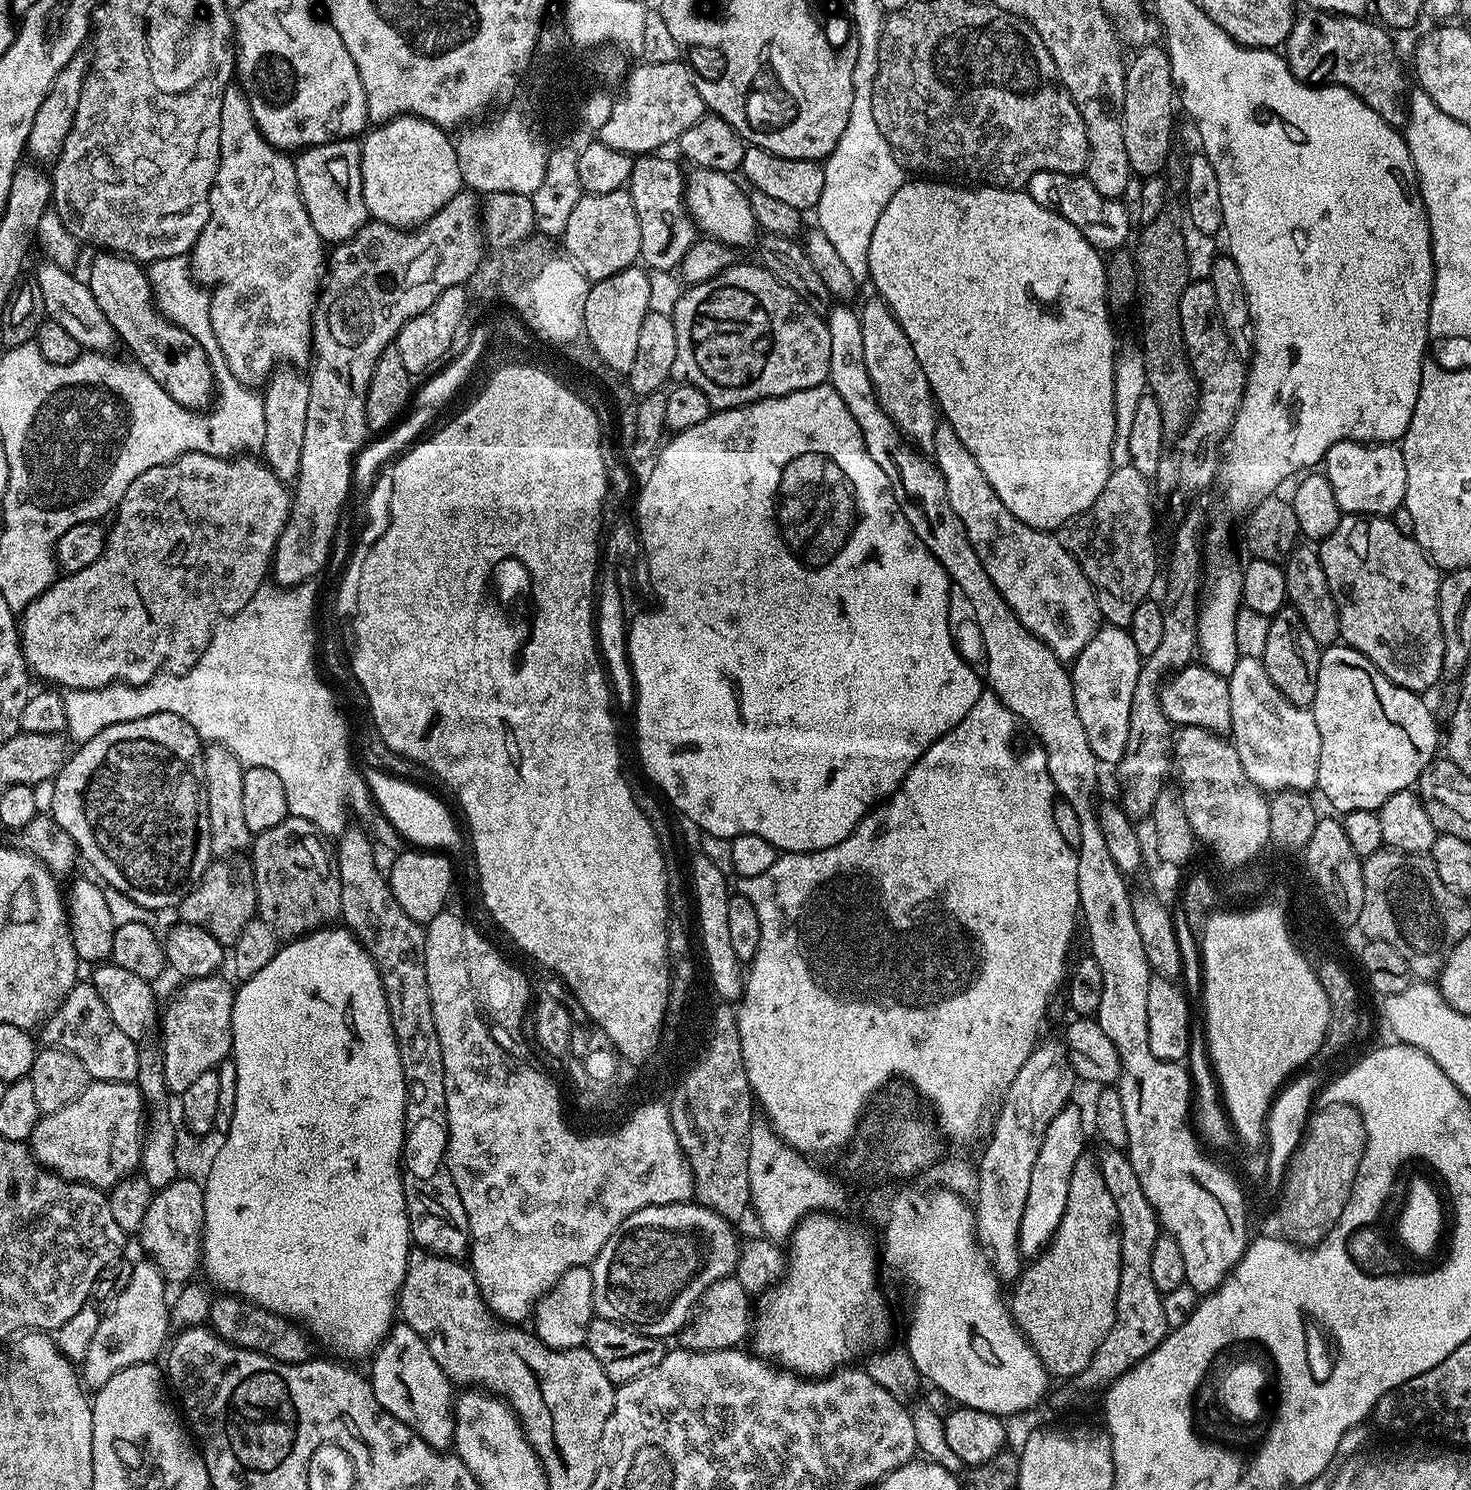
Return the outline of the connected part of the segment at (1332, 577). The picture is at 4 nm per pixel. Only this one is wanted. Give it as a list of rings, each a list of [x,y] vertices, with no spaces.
[[[1341,515],[1334,534],[1323,540],[1318,551],[1338,612],[1340,640],[1370,658],[1390,682],[1411,692],[1427,693],[1427,688],[1434,687],[1436,678],[1441,677],[1444,660],[1438,598],[1441,573],[1436,565],[1413,537],[1402,534],[1391,519],[1382,516]]]

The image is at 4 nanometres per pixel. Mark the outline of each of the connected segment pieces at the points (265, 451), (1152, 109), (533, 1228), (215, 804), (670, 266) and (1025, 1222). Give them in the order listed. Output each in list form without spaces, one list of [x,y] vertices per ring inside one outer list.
[[[296,366],[277,367],[276,371],[268,377],[262,392],[266,410],[265,437],[260,449],[262,458],[271,472],[285,482],[293,481],[299,475],[302,434],[306,434],[306,410],[311,393],[307,375]]]
[[[1149,42],[1143,46],[1135,49],[1136,57],[1133,60],[1129,59],[1126,64],[1126,71],[1124,74],[1124,101],[1122,102],[1122,139],[1126,142],[1126,158],[1130,158],[1130,166],[1135,175],[1142,178],[1159,175],[1165,171],[1166,165],[1170,159],[1168,151],[1172,148],[1172,100],[1177,99],[1178,89],[1172,79],[1172,63],[1168,57],[1167,47],[1161,46],[1160,48],[1155,42]]]
[[[449,911],[440,913],[429,922],[424,929],[424,937],[426,938],[426,954],[424,955],[424,961],[426,962],[426,986],[430,990],[430,1002],[432,1003],[432,1009],[434,1010],[434,1030],[438,1034],[438,1042],[442,1042],[442,1066],[444,1067],[444,1081],[446,1082],[446,1110],[448,1111],[448,1148],[444,1152],[444,1163],[448,1166],[448,1173],[450,1178],[454,1182],[454,1186],[458,1190],[458,1194],[462,1198],[462,1206],[466,1210],[466,1218],[468,1219],[468,1239],[470,1241],[470,1267],[474,1278],[476,1279],[476,1285],[480,1291],[480,1297],[483,1298],[486,1306],[491,1310],[493,1316],[501,1322],[507,1322],[512,1326],[520,1326],[525,1322],[524,1319],[533,1315],[534,1309],[537,1302],[544,1297],[544,1294],[552,1289],[557,1282],[562,1278],[562,1274],[566,1274],[566,1270],[571,1268],[582,1268],[591,1265],[592,1261],[595,1260],[596,1255],[602,1250],[602,1246],[606,1246],[606,1242],[610,1238],[610,1234],[614,1234],[614,1230],[618,1230],[618,1226],[622,1222],[626,1222],[626,1218],[630,1218],[630,1214],[634,1214],[638,1210],[642,1210],[646,1206],[662,1206],[663,1204],[683,1204],[693,1199],[696,1187],[694,1186],[694,1178],[692,1177],[692,1171],[688,1165],[688,1159],[684,1157],[684,1151],[682,1146],[678,1142],[678,1134],[674,1134],[674,1126],[668,1125],[667,1116],[665,1116],[664,1109],[660,1108],[646,1108],[644,1111],[639,1112],[636,1115],[636,1119],[632,1120],[632,1123],[628,1124],[627,1128],[624,1128],[623,1133],[616,1133],[616,1136],[606,1136],[595,1140],[580,1140],[576,1139],[576,1136],[569,1135],[568,1131],[565,1131],[564,1124],[561,1124],[560,1115],[557,1111],[556,1092],[553,1092],[553,1088],[549,1087],[548,1083],[545,1083],[543,1079],[537,1074],[532,1074],[532,1078],[486,1078],[486,1044],[482,1046],[478,1040],[482,1040],[484,1035],[490,1031],[488,1024],[486,1023],[485,1017],[482,1015],[480,1005],[477,1004],[475,992],[471,990],[471,984],[469,981],[468,973],[465,972],[464,958],[463,958],[463,937],[460,931],[460,921],[456,920],[455,916]]]
[[[209,743],[204,749],[204,785],[206,810],[210,814],[210,846],[216,858],[231,858],[243,853],[251,845],[254,833],[246,826],[242,806],[242,778],[244,765],[228,748]]]
[[[640,154],[633,159],[626,191],[634,202],[634,214],[638,214],[640,260],[651,271],[671,272],[679,269],[682,258],[686,258],[690,246],[698,240],[696,221],[688,213],[684,202],[685,183],[685,169],[667,160],[664,154]]]
[[[1075,1106],[1062,1109],[1050,1122],[1050,1126],[1046,1126],[1042,1150],[1038,1150],[1034,1170],[1030,1170],[1030,1194],[1026,1194],[1026,1210],[1022,1210],[1018,1234],[1021,1257],[1035,1258],[1048,1247],[1066,1210],[1066,1198],[1070,1194],[1070,1174],[1078,1158],[1085,1155],[1085,1152],[1084,1120],[1080,1117],[1079,1110]]]

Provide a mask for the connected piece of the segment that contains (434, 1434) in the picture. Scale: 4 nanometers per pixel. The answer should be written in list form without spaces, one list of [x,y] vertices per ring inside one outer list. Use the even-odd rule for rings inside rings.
[[[400,1322],[389,1332],[371,1357],[370,1379],[374,1398],[398,1422],[414,1430],[432,1448],[448,1450],[453,1447],[454,1438],[454,1385],[448,1375],[434,1362],[426,1342],[409,1324]]]

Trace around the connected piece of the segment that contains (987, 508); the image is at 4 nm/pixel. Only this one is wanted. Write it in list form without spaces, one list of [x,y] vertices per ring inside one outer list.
[[[947,422],[937,423],[936,432],[933,434],[930,447],[936,451],[934,463],[940,469],[948,490],[948,501],[954,514],[964,523],[973,550],[978,554],[990,582],[1002,594],[1004,601],[1014,610],[1014,614],[1028,627],[1058,657],[1059,660],[1071,662],[1077,654],[1084,649],[1086,642],[1094,635],[1097,628],[1101,627],[1102,617],[1100,607],[1096,601],[1096,589],[1080,569],[1080,563],[1073,558],[1067,548],[1059,539],[1055,540],[1052,532],[1043,532],[1037,528],[1026,526],[998,498],[994,486],[986,482],[986,474],[978,466],[975,458],[966,450],[966,446],[954,434],[954,430]]]

